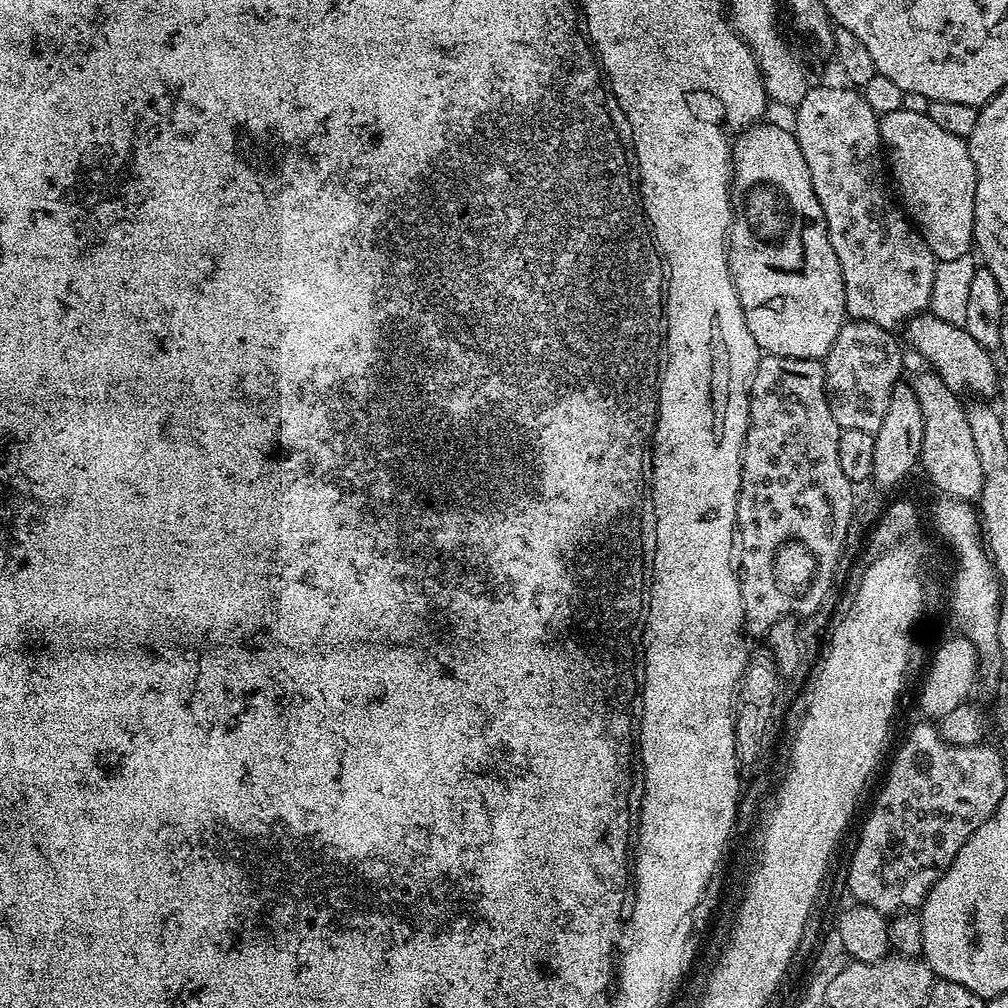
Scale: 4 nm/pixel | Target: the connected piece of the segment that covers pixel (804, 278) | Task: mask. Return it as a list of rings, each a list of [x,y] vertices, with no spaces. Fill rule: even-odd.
[[[757,122],[741,131],[732,144],[732,226],[728,233],[728,265],[744,307],[744,317],[761,353],[823,361],[846,322],[844,283],[838,254],[830,246],[826,218],[810,182],[810,166],[802,158],[795,135],[776,124]]]

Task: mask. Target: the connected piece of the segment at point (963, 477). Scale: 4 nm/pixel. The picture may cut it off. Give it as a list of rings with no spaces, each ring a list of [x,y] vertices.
[[[924,370],[917,380],[911,381],[918,406],[922,406],[922,450],[919,467],[924,468],[928,480],[940,491],[941,497],[950,500],[979,501],[982,490],[982,465],[978,462],[978,449],[966,422],[965,401],[942,382],[931,370]]]

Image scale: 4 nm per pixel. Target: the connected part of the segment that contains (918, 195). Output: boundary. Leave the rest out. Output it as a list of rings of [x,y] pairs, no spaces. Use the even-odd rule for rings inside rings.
[[[902,107],[894,114],[880,117],[880,143],[886,153],[886,164],[890,169],[890,180],[894,185],[898,203],[908,219],[916,225],[921,238],[926,242],[926,246],[930,246],[937,261],[969,255],[974,248],[972,235],[976,167],[974,158],[970,158],[967,139],[941,130],[927,114],[914,114],[914,110]]]

